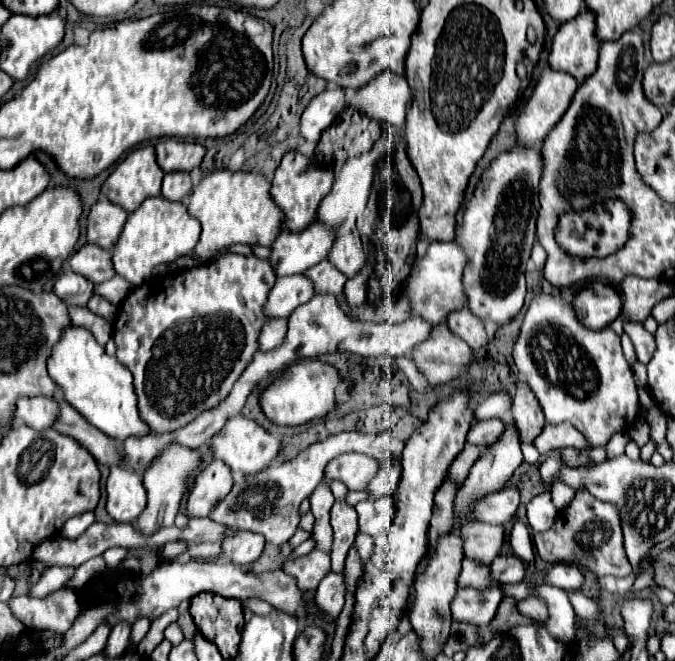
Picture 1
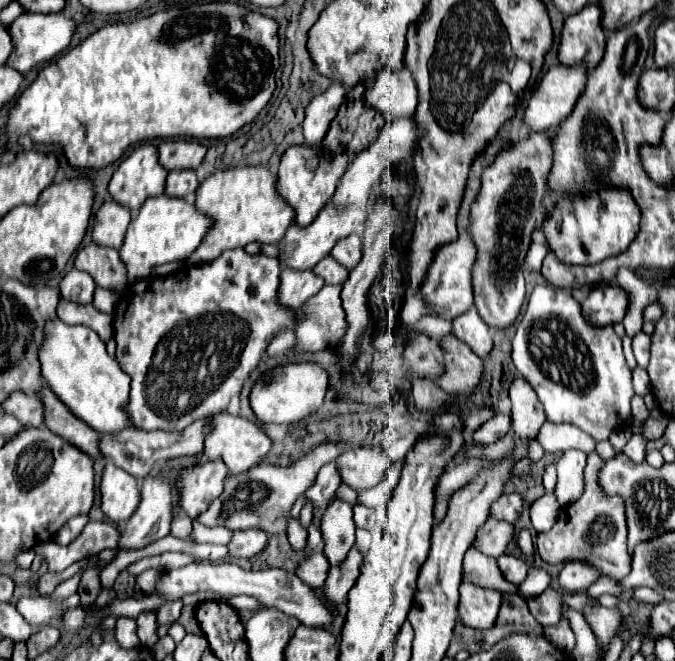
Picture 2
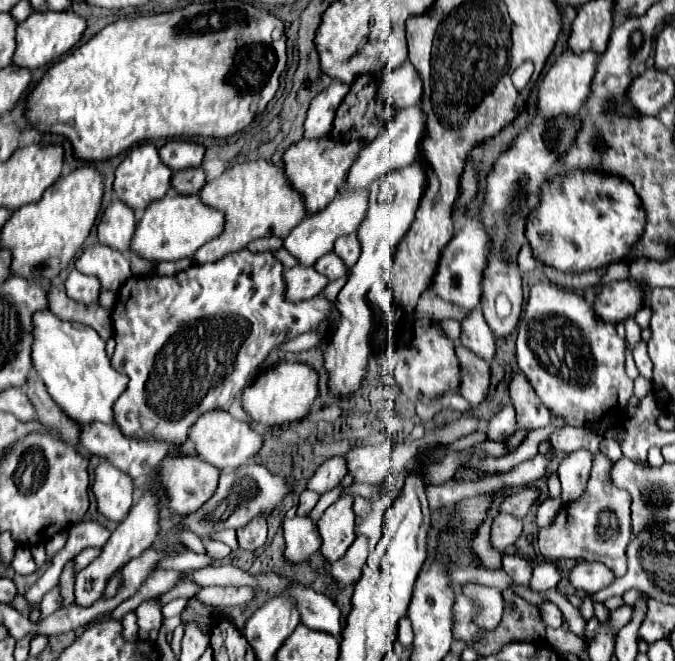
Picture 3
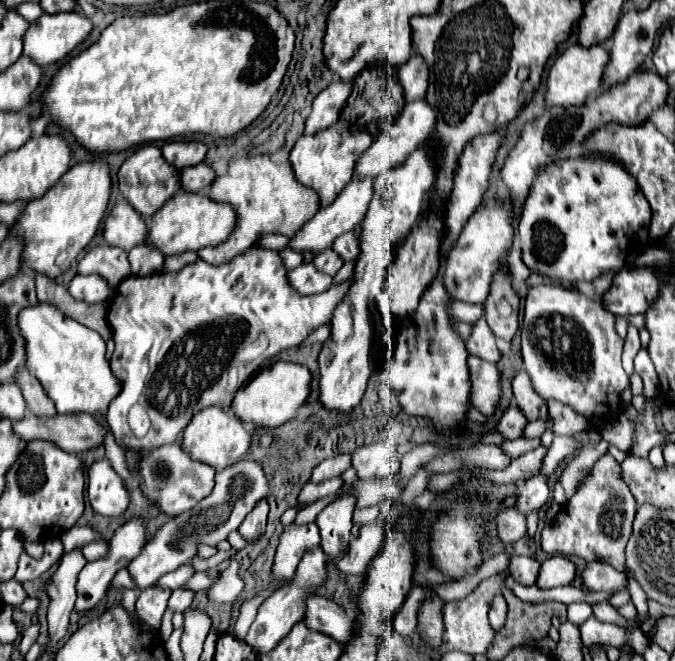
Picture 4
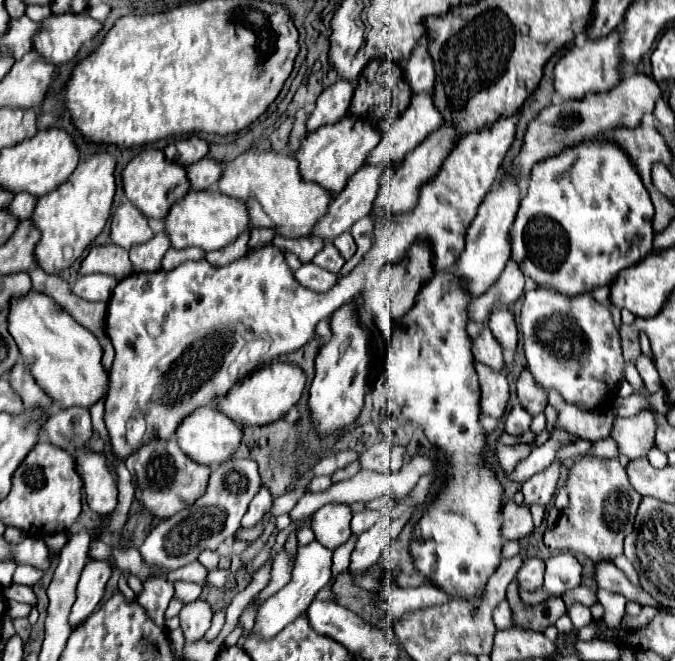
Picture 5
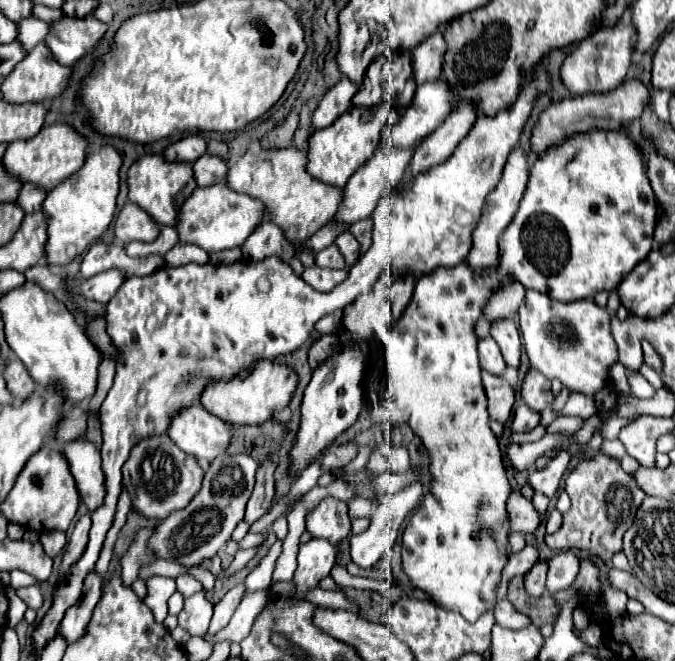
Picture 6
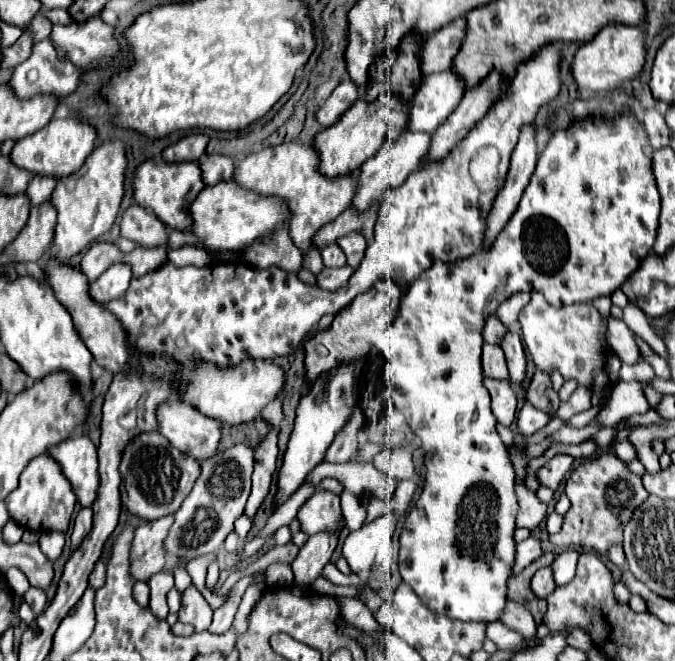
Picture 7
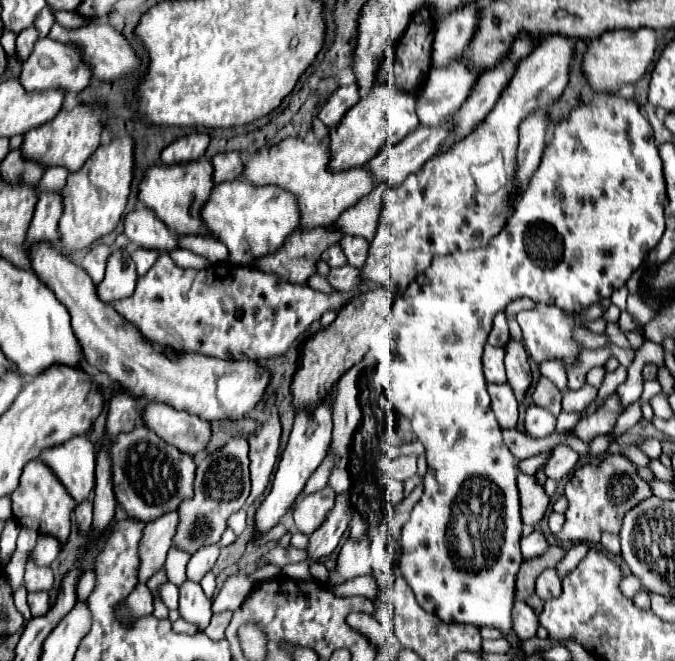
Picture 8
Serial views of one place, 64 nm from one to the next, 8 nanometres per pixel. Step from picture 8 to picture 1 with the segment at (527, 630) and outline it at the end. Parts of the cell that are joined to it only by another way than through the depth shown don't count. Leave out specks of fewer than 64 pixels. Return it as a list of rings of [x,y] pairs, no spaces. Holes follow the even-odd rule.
[[[490,586],[486,590],[458,588],[458,592],[450,604],[450,612],[452,612],[452,618],[458,622],[486,626],[486,624],[490,624],[492,616],[496,614],[500,600],[502,600],[502,592],[496,586]]]

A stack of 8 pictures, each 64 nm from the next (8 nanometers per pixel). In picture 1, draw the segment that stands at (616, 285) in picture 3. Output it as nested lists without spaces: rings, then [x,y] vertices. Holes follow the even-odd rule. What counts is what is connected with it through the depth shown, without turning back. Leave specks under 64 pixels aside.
[[[594,280],[590,286],[578,290],[572,300],[576,318],[590,330],[606,328],[622,312],[622,302],[616,286]]]

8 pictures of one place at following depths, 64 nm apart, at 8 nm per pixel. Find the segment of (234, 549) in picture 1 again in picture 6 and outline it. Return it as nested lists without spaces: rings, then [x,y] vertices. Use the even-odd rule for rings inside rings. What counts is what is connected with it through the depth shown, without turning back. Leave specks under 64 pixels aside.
[[[272,462],[260,464],[258,474],[256,474],[256,486],[254,486],[252,498],[248,500],[248,506],[246,506],[244,522],[252,524],[268,512],[268,508],[272,504],[272,498],[274,498],[274,476],[272,474],[274,474]]]

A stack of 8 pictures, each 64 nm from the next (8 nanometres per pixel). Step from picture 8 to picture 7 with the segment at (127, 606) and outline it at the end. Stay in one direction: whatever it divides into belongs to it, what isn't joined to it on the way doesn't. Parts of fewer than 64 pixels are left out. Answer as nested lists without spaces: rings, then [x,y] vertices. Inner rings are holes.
[[[144,580],[136,582],[136,584],[134,584],[134,598],[136,598],[136,602],[138,602],[140,606],[146,606],[146,604],[148,604],[148,596],[150,596],[148,584],[146,584]]]

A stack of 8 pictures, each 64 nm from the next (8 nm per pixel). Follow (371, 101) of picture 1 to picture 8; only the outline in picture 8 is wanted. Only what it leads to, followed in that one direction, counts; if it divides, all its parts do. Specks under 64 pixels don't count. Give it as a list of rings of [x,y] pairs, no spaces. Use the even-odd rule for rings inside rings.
[[[468,4],[446,14],[444,20],[436,24],[432,42],[432,68],[444,68],[454,58],[458,58],[476,30],[476,12],[480,4]]]

